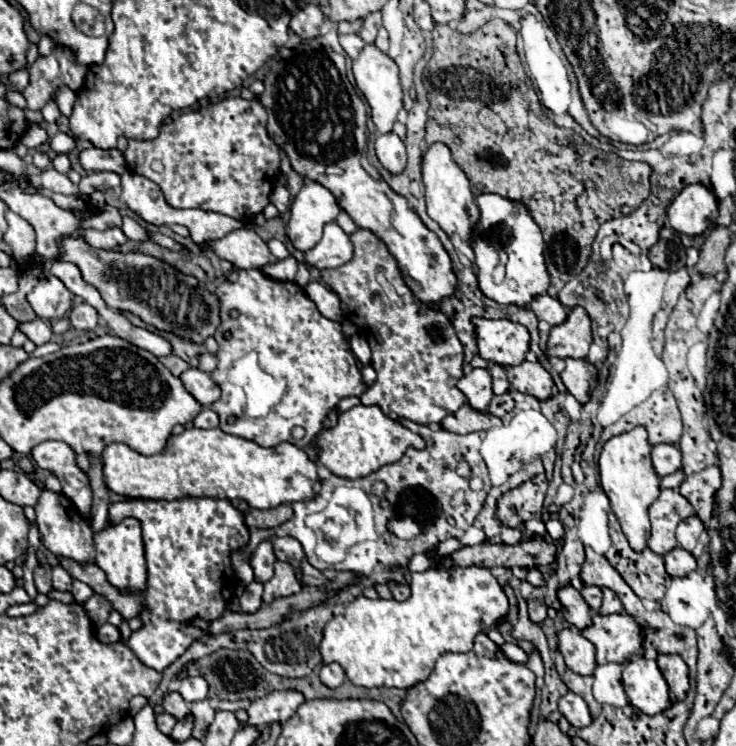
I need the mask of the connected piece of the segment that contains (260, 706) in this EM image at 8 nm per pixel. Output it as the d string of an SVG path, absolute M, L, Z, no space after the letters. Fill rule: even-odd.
M276 690L270 692L264 698L258 698L248 708L250 720L246 724L264 726L270 722L286 722L294 712L298 710L298 704L302 704L306 698L298 690Z

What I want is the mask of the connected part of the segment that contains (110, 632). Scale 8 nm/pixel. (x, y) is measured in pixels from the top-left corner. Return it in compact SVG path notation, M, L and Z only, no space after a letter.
M104 624L98 628L98 640L102 640L102 644L112 644L120 640L120 630L118 626L112 624Z

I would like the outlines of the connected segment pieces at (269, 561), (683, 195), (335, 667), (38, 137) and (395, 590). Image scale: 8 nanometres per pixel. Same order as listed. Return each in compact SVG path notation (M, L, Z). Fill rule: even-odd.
M268 540L262 542L254 550L254 554L248 558L248 562L250 562L250 566L252 566L254 576L256 576L258 582L264 584L266 580L270 580L270 576L274 576L274 560L276 560L276 556L274 556L272 544Z
M696 182L682 188L668 208L670 226L682 234L696 236L718 218L718 200L712 188Z
M332 662L332 664L324 664L320 668L320 680L330 686L330 688L338 688L344 682L344 670L340 664Z
M28 122L28 128L22 134L22 138L20 138L20 142L26 144L28 148L40 148L46 140L48 140L46 130L40 124L36 124L36 122Z
M390 580L390 582L386 582L386 586L392 590L392 594L394 594L394 598L396 598L396 600L406 600L406 598L410 596L410 588L408 588L408 584L406 584L406 582Z

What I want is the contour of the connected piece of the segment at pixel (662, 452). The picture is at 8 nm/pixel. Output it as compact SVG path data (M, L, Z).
M658 444L652 448L652 466L658 478L674 474L682 466L682 452L672 444Z

